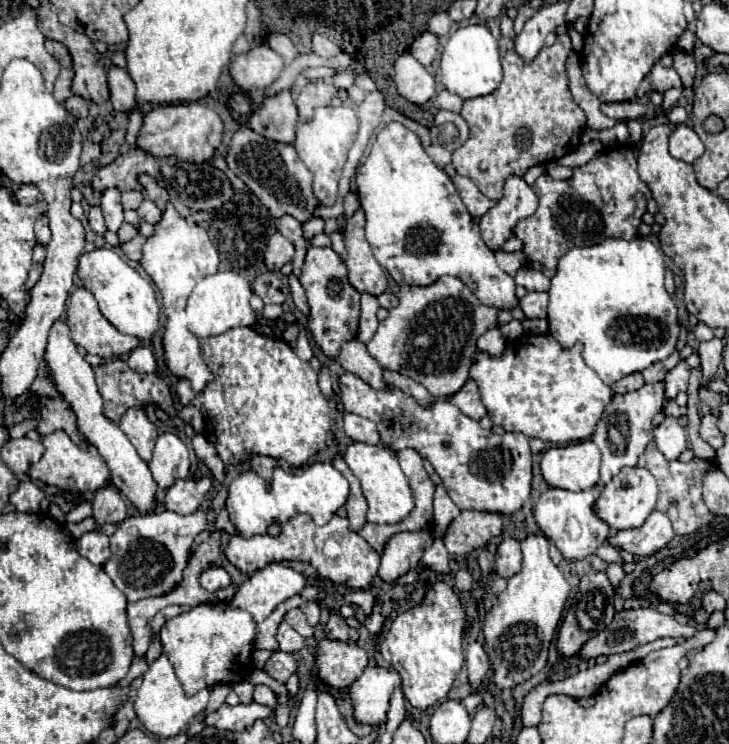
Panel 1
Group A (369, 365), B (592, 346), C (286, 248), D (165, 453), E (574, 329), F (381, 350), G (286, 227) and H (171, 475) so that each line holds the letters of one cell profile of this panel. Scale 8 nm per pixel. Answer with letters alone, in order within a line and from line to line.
A
B E
C
D H
F
G

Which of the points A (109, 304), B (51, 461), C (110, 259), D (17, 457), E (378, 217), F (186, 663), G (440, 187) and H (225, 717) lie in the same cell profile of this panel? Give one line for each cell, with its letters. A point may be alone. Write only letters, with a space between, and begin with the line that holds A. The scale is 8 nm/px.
A C
B
D
E G
F
H

